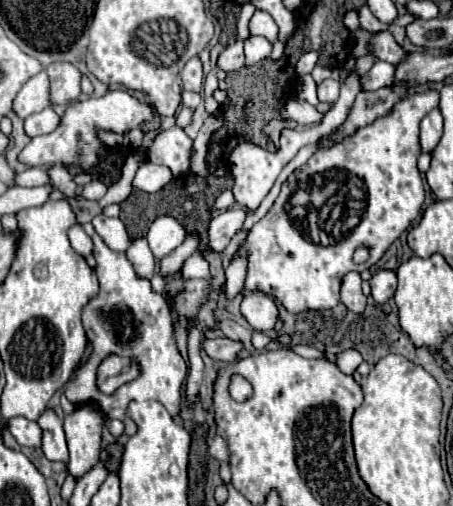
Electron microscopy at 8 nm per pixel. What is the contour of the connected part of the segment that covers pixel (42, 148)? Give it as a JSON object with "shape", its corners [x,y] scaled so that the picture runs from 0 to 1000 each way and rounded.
{"shape":[[[243,180],[221,196],[181,196],[159,204],[141,231],[132,251],[119,263],[106,267],[88,267],[75,271],[40,306],[40,318],[66,330],[110,330],[110,326],[159,326],[159,322],[177,322],[181,334],[199,334],[208,330],[225,306],[234,302],[230,283],[212,271],[212,255],[243,255],[252,263],[283,263],[287,255],[305,251],[309,243],[327,239],[340,227],[336,211],[318,200],[305,200],[300,192],[291,192],[283,180]]]}

